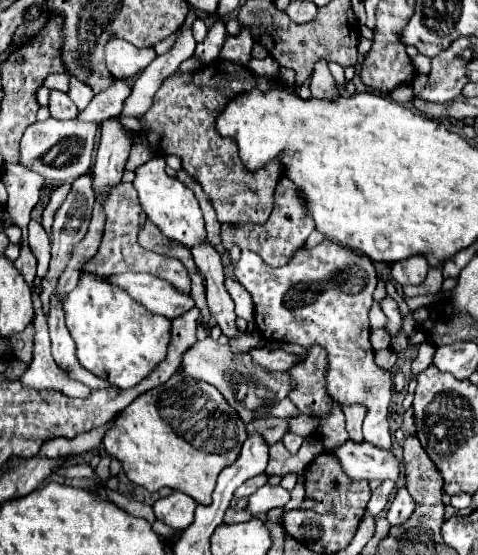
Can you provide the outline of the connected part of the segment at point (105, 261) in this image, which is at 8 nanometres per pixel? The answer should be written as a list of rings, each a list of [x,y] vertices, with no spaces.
[[[118,183],[114,187],[108,187],[108,193],[102,195],[102,209],[106,211],[106,227],[102,233],[102,243],[94,259],[88,259],[82,265],[82,273],[94,273],[94,275],[106,277],[106,275],[116,275],[124,271],[144,271],[168,281],[178,291],[190,295],[190,285],[192,285],[190,275],[178,259],[168,259],[140,247],[138,231],[142,229],[142,223],[146,223],[146,213],[138,203],[138,193],[132,183]]]

